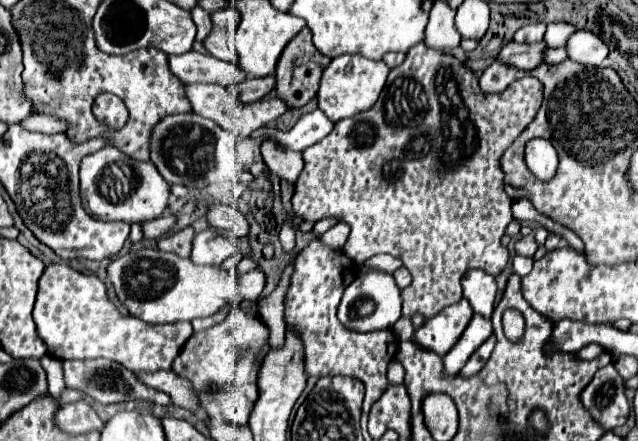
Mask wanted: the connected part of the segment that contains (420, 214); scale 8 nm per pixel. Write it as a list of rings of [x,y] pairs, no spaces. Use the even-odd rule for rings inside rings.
[[[420,42],[408,50],[404,64],[390,70],[386,86],[372,110],[336,122],[324,140],[302,152],[306,166],[292,196],[294,214],[310,222],[338,218],[348,224],[350,236],[342,250],[356,264],[380,252],[400,258],[412,274],[412,284],[402,290],[402,316],[412,318],[414,314],[422,314],[424,318],[432,318],[462,298],[460,280],[466,270],[482,268],[492,276],[504,270],[510,252],[502,248],[500,238],[512,222],[512,200],[504,192],[500,158],[532,122],[542,100],[544,86],[532,76],[516,80],[500,94],[482,94],[470,68],[452,54],[430,50]],[[420,136],[426,142],[420,150],[414,150],[410,142]]]

